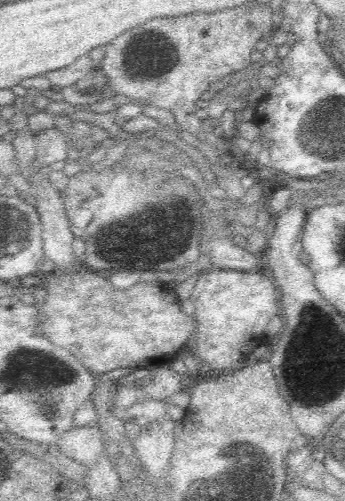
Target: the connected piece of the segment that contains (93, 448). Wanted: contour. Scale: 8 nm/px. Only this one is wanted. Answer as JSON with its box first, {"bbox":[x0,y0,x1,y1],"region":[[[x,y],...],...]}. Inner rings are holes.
{"bbox":[59,426,108,464],"region":[[[97,426],[71,427],[59,435],[59,450],[77,462],[89,464],[108,447],[103,441],[101,429]]]}

